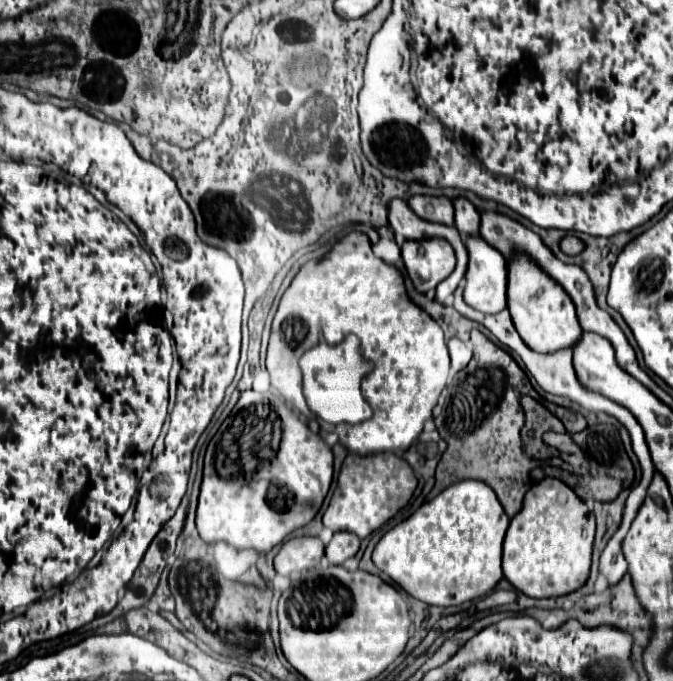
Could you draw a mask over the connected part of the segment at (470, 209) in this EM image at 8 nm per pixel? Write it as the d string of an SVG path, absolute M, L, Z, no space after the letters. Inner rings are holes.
M460 197L454 201L454 209L456 209L456 229L460 231L460 235L464 239L480 235L480 213L476 211L476 207L468 199Z

